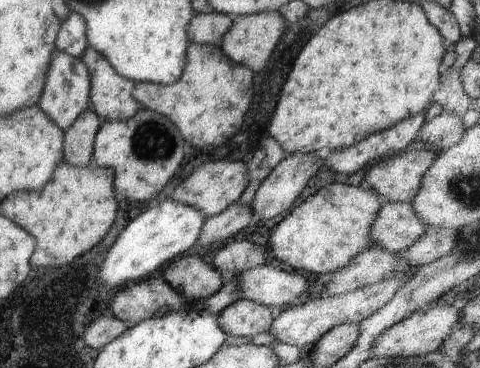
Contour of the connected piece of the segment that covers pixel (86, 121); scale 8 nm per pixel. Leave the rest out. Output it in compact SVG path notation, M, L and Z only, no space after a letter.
M87 109L64 131L63 153L69 165L75 167L89 165L94 152L95 134L105 122L92 109Z

